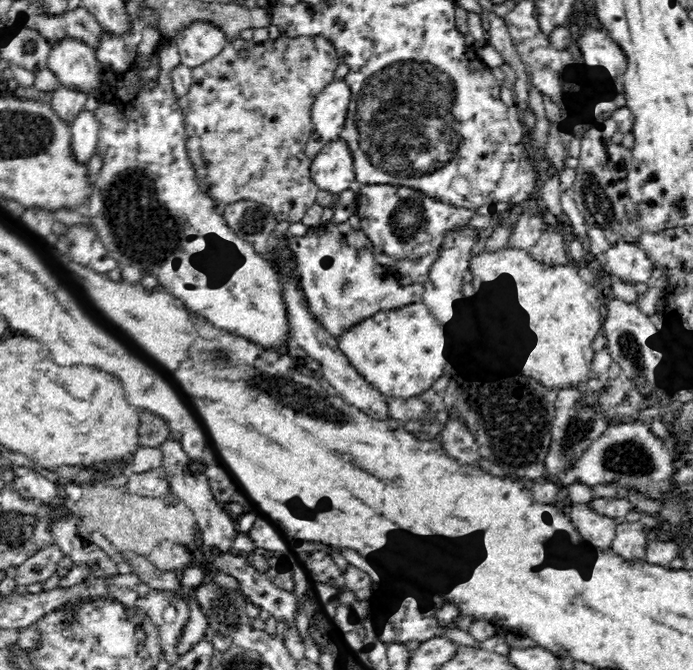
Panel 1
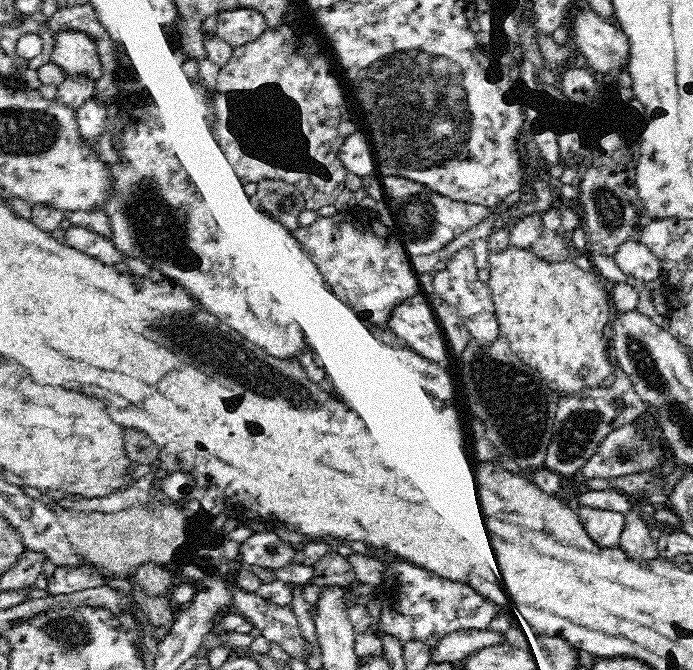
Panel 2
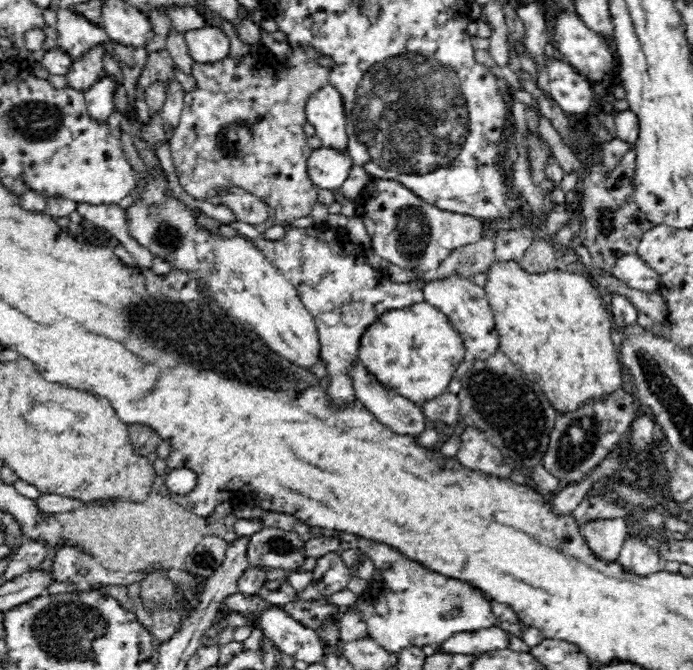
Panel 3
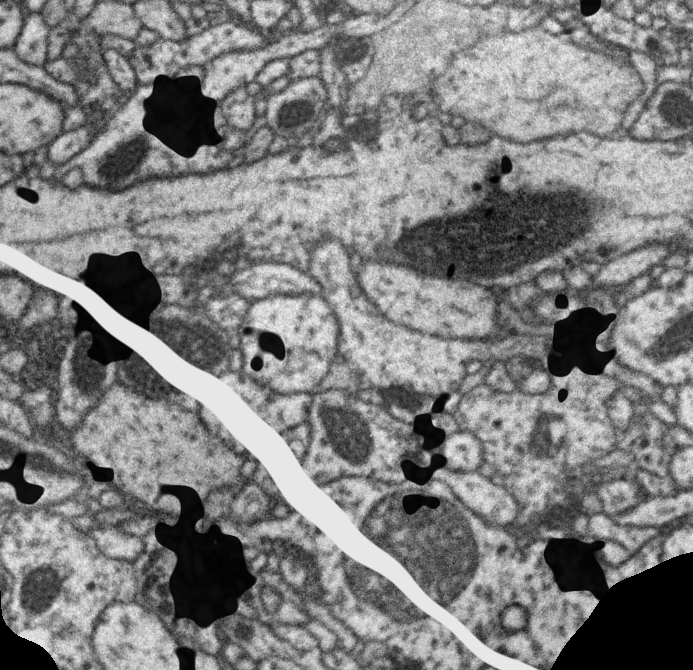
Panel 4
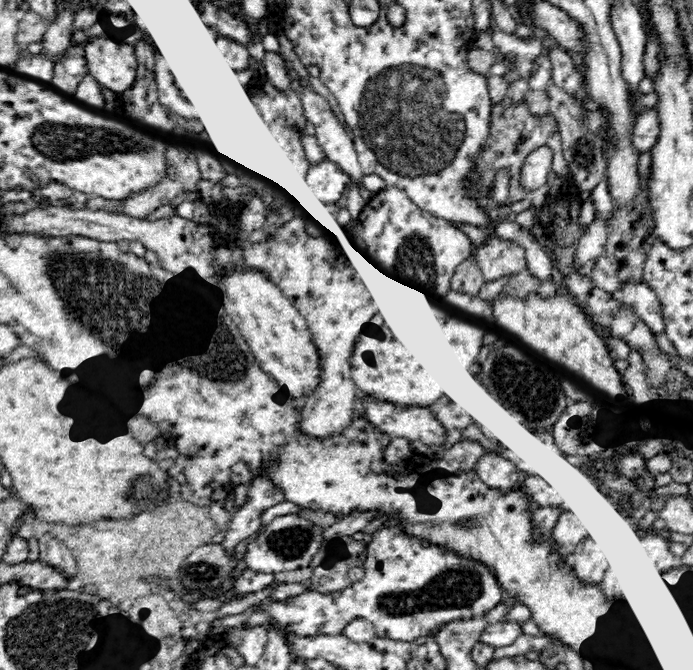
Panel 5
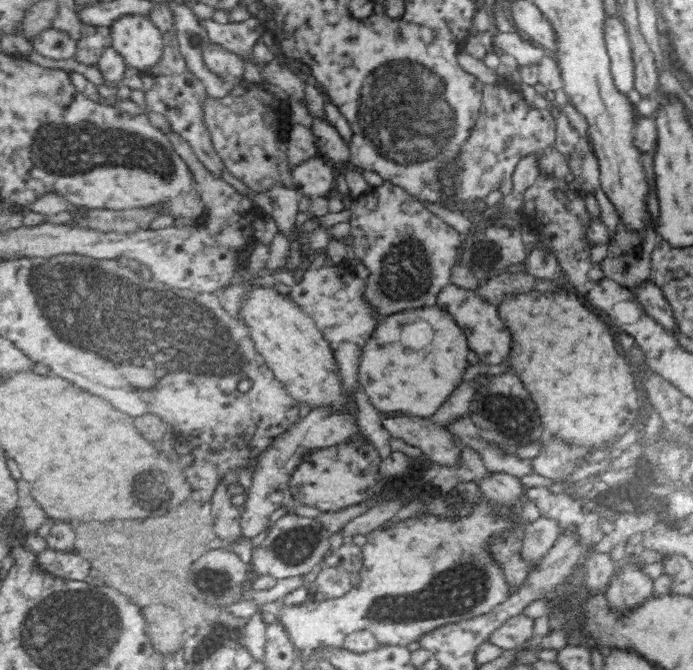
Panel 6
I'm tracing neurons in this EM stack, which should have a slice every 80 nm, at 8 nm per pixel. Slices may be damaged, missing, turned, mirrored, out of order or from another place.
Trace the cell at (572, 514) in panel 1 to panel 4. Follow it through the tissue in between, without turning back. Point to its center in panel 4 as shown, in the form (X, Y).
(12, 297)

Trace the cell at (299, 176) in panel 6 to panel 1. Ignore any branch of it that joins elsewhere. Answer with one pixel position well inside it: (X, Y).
(333, 170)

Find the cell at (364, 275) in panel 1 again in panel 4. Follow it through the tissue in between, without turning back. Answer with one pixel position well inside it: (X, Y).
(406, 367)

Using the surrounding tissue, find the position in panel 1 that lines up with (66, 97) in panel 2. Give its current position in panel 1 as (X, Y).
(63, 98)

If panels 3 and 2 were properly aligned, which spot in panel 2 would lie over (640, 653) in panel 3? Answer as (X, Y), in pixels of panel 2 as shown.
(642, 648)

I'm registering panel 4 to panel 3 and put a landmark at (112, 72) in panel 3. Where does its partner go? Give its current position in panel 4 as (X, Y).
(692, 424)

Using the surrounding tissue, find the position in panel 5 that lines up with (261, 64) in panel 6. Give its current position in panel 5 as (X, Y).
(271, 66)

